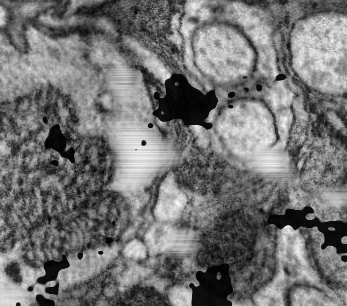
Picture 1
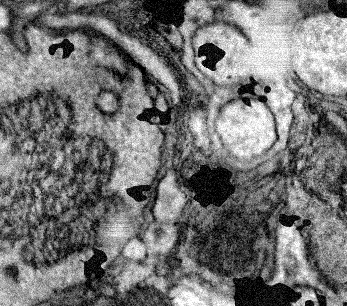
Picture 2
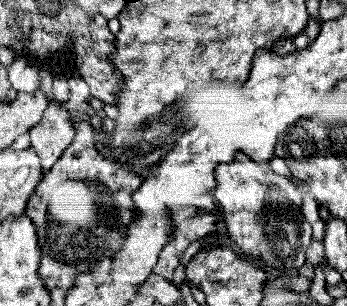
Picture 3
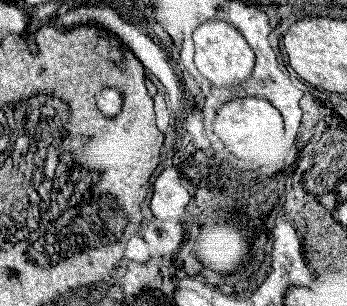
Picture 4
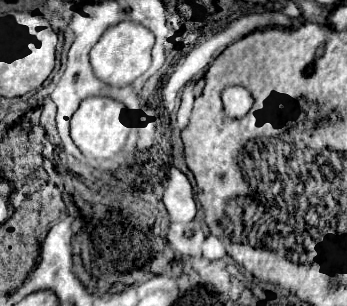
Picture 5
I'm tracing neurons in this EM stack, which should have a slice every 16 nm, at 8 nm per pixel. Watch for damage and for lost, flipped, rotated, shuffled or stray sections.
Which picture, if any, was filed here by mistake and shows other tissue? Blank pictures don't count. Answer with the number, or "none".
3

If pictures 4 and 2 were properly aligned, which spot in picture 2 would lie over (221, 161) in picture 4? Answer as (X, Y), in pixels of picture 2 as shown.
(218, 161)

